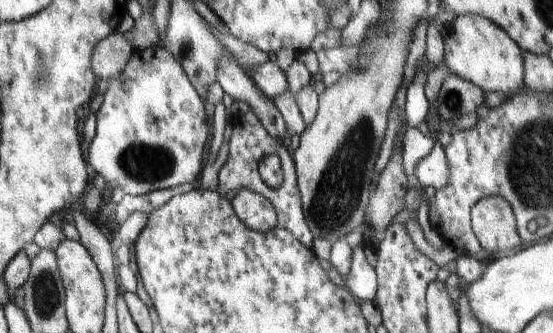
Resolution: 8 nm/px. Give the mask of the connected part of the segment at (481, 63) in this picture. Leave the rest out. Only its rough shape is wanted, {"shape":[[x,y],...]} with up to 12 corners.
{"shape":[[483,16],[444,38],[450,72],[486,92],[524,90],[523,50]]}

